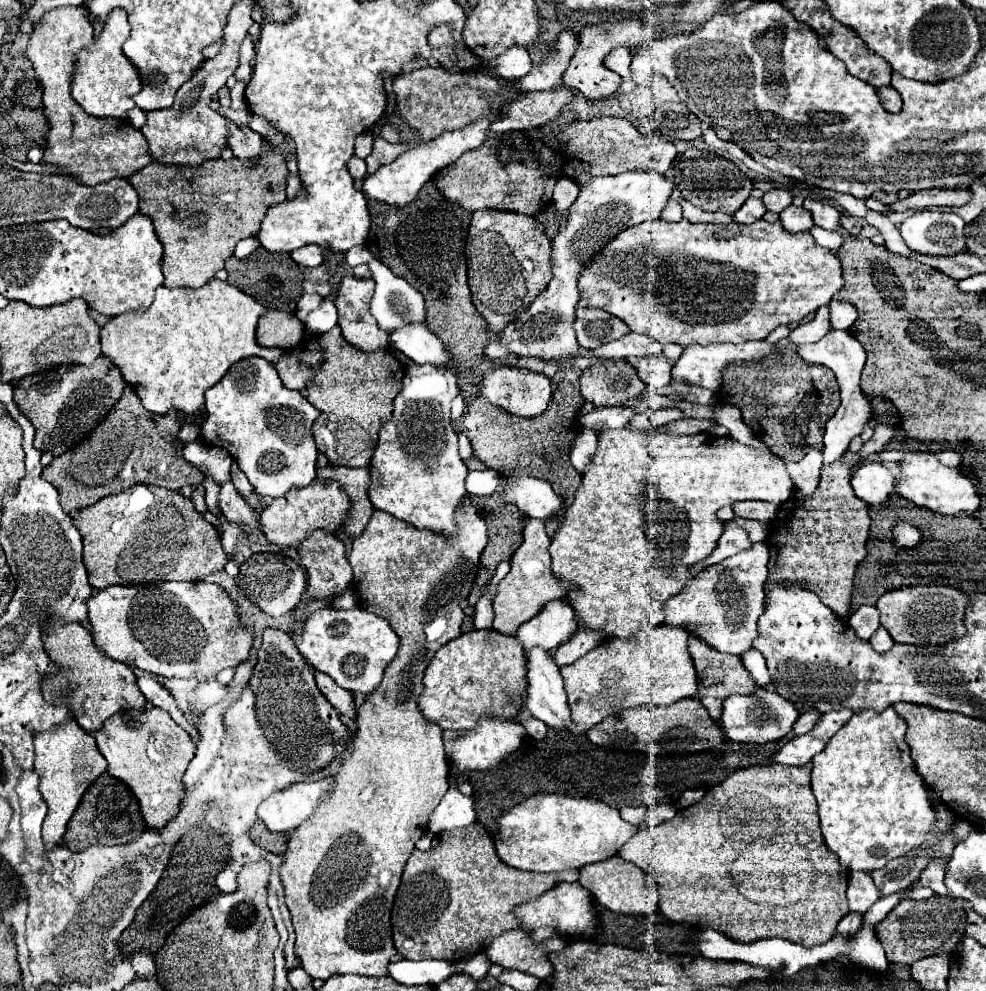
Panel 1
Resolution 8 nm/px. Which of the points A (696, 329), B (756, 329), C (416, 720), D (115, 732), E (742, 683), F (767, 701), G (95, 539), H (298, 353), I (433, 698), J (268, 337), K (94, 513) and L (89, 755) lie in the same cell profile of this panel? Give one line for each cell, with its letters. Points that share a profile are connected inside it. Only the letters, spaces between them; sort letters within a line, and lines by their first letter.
A B
C
D
E
F
G K
H
I
J
L

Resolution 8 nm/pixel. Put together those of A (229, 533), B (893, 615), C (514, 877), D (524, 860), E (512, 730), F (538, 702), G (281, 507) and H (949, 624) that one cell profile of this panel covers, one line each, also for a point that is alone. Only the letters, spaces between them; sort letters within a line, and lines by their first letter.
A
B H
C
D
E
F
G

